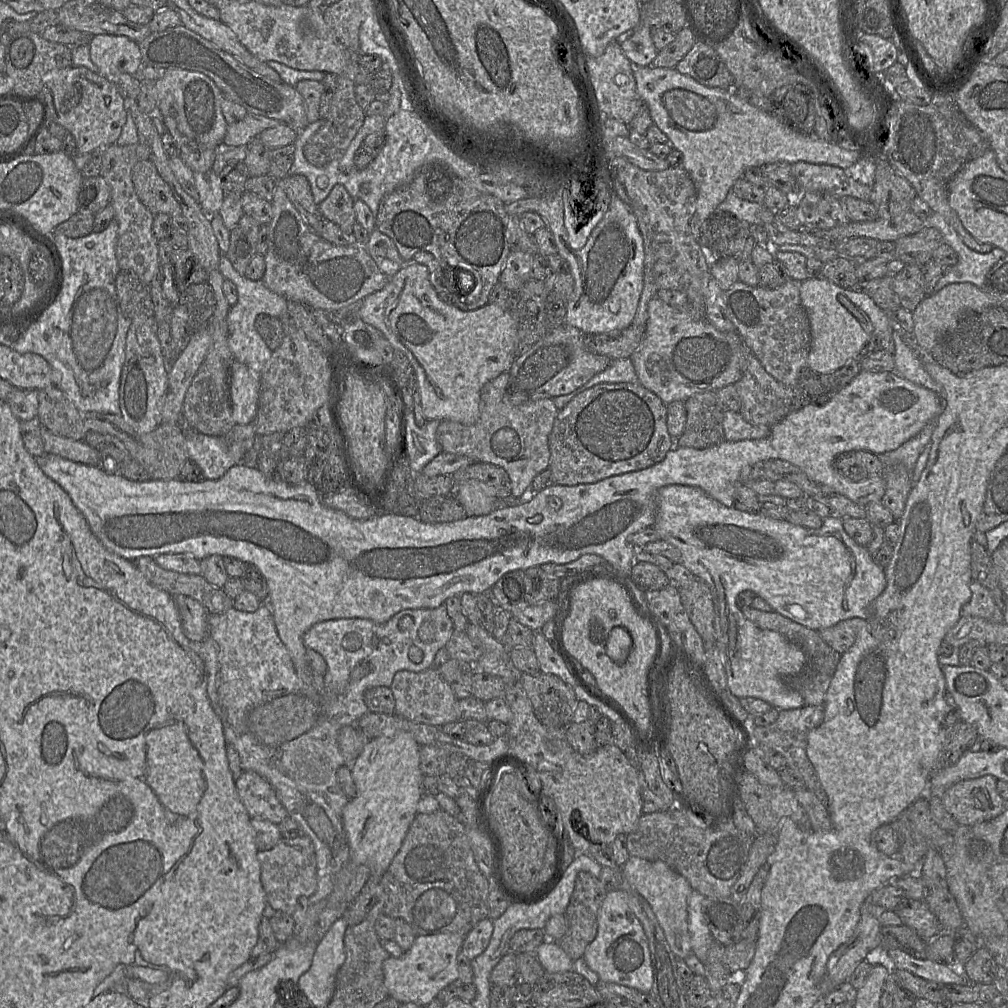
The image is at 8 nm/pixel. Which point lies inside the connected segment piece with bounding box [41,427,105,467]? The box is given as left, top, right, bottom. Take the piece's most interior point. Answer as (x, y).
(80, 452)

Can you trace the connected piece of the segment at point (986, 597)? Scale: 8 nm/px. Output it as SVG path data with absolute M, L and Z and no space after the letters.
M972 580L970 589L971 598L962 607L961 615L981 617L993 623L1004 622L1002 611L987 588Z

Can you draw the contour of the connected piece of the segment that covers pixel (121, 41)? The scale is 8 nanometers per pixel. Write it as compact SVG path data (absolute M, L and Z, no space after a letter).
M94 35L89 45L98 73L109 81L121 73L136 75L143 67L138 44L126 36Z

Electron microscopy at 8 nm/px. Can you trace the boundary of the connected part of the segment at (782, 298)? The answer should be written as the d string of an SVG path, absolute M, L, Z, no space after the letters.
M789 278L781 286L768 289L749 286L738 280L723 292L727 315L737 333L766 372L785 386L796 384L800 372L808 368L811 330L800 299L801 282Z

